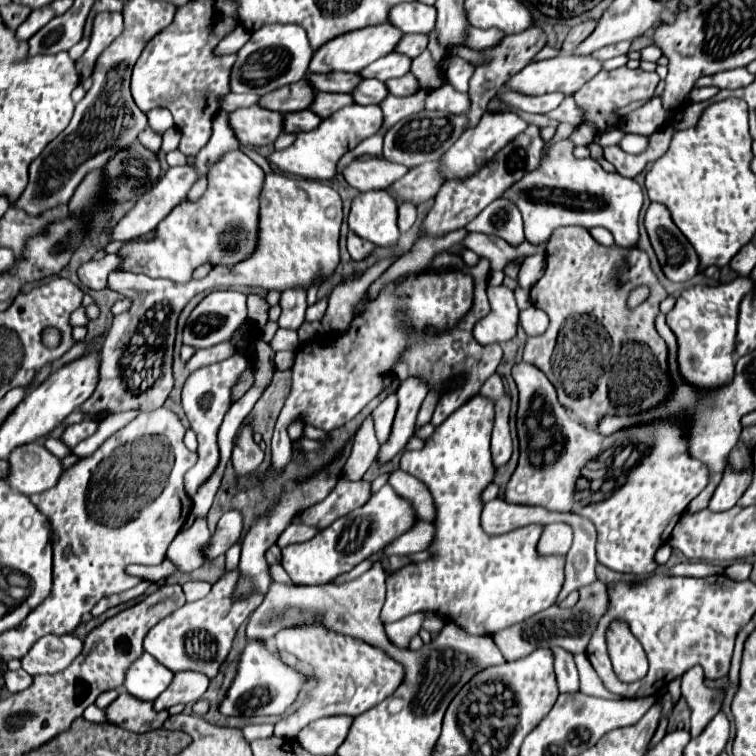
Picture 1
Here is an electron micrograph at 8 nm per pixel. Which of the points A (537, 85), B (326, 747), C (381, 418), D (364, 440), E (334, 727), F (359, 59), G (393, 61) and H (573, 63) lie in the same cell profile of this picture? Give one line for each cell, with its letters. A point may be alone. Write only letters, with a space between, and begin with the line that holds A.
A H
B E
C
D
F
G

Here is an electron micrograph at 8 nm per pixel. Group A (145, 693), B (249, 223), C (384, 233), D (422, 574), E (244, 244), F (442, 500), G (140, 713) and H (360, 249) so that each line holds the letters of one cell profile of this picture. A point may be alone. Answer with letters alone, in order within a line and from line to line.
A
B E
C
D F
G
H

